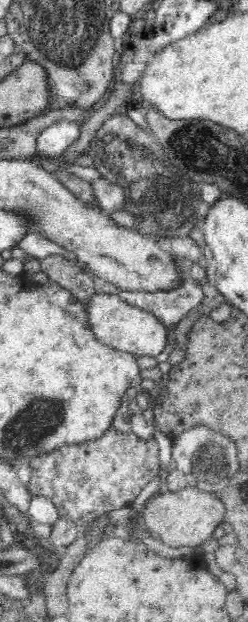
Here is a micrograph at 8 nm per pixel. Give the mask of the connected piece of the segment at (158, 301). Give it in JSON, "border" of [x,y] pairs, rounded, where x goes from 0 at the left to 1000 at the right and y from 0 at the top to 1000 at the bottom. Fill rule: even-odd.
{"border":[[[710,432],[710,455],[677,465],[629,468],[480,466],[480,476],[548,494],[613,502],[665,526],[710,526],[734,511],[815,487],[839,455],[827,449],[782,449],[734,432]]]}

